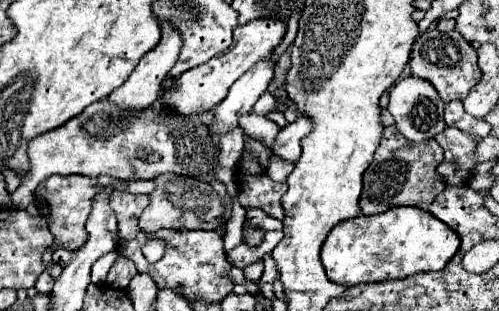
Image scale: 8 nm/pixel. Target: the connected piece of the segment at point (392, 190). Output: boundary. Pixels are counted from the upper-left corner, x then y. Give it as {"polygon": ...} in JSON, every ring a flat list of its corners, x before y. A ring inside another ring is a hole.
{"polygon":[[394,125,384,127,380,145,374,153,374,161,364,173,364,189,360,197,360,209,364,215,384,213,396,205,414,205,420,209,428,209,428,205,442,193,446,181,440,179,436,167,442,161,442,149,434,139,410,143,402,137],[406,149,406,155,398,155,398,151],[412,151,412,153,410,153]]}

